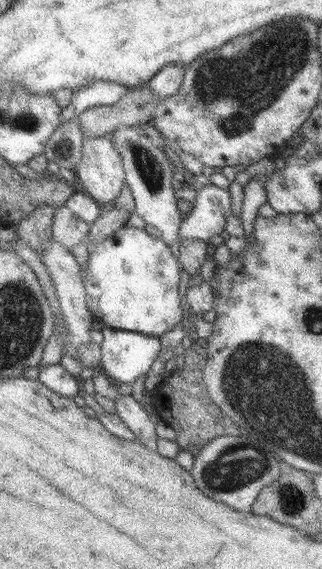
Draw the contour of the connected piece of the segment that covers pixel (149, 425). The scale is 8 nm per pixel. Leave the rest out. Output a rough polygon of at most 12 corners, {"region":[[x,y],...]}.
{"region":[[117,395],[115,414],[141,446],[155,451],[155,420],[130,396]]}

